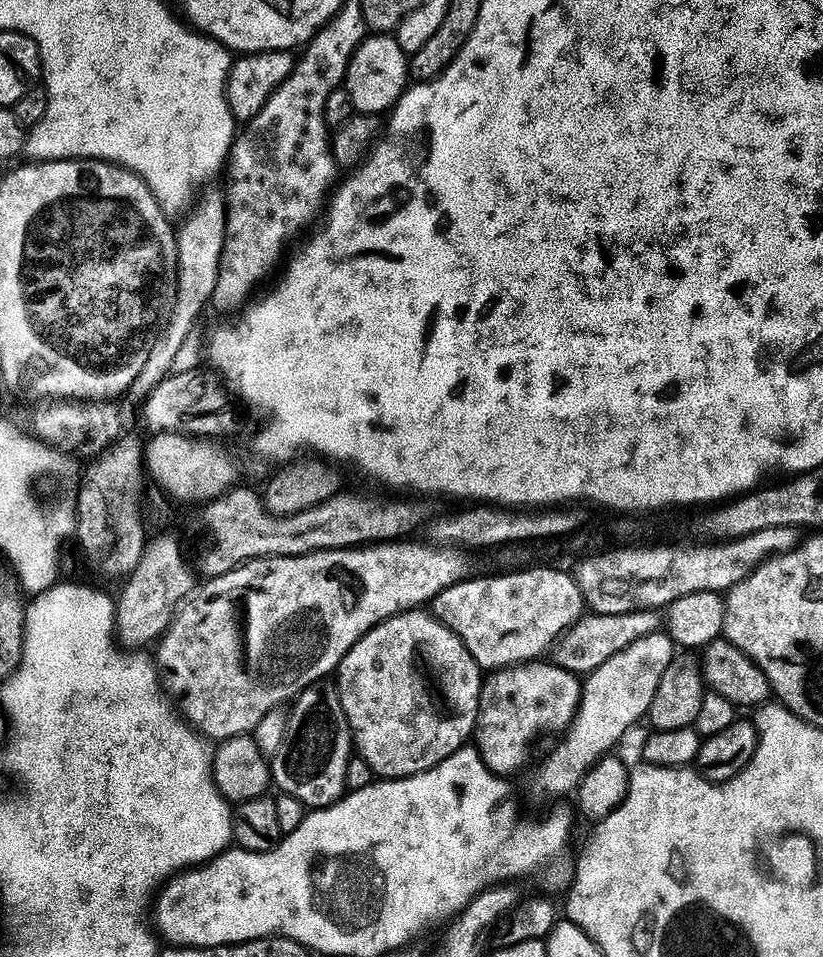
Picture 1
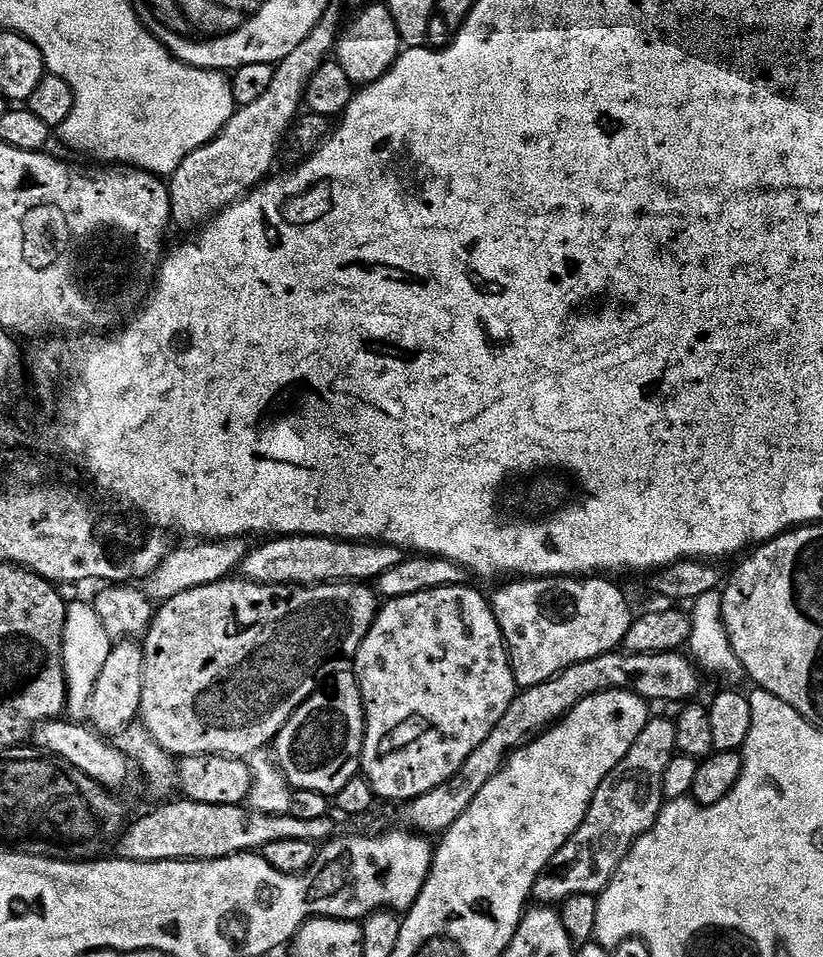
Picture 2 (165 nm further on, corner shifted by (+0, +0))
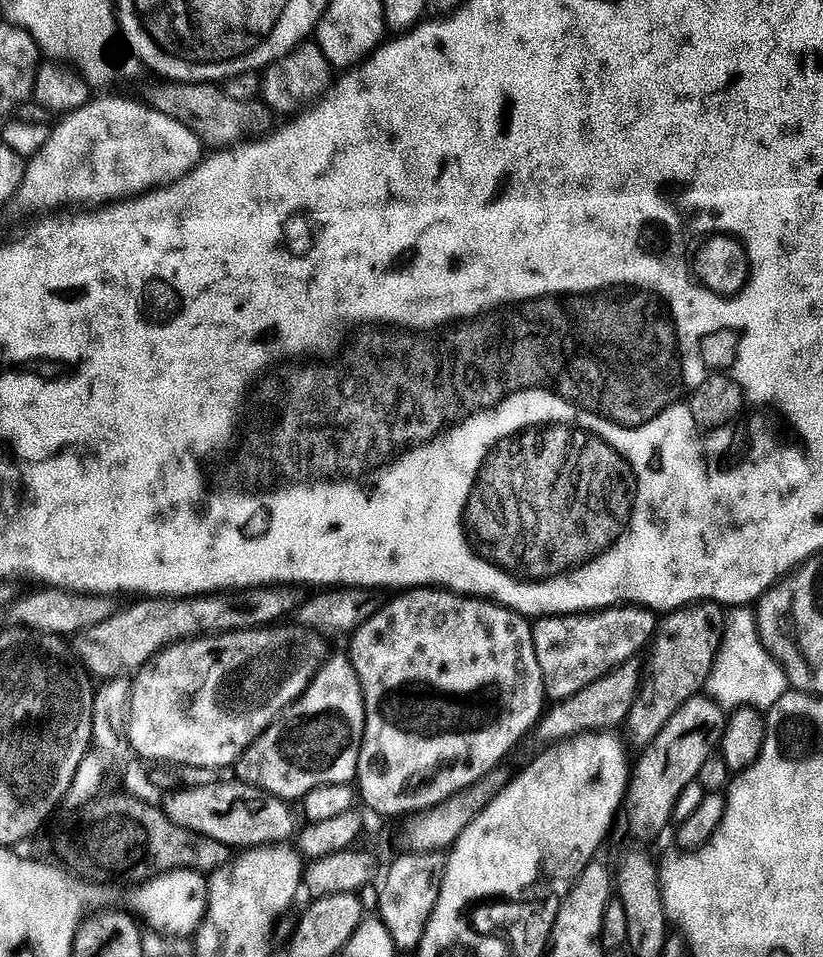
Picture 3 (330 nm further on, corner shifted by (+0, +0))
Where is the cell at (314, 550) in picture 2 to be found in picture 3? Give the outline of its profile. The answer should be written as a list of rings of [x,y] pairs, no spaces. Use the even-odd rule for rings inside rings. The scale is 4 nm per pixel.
[[[269,586],[266,588],[249,588],[240,590],[231,597],[232,612],[228,612],[227,599],[221,598],[216,594],[207,596],[193,596],[191,598],[144,598],[140,604],[132,604],[129,608],[124,608],[120,613],[109,615],[108,619],[96,624],[92,628],[79,633],[74,640],[74,652],[78,657],[79,663],[85,664],[87,671],[93,677],[101,681],[108,681],[113,677],[123,674],[135,674],[149,664],[159,652],[163,652],[169,644],[179,644],[185,640],[203,637],[205,634],[219,634],[222,632],[245,632],[247,628],[263,628],[275,625],[283,621],[288,611],[295,609],[298,599],[291,587],[288,586]]]

